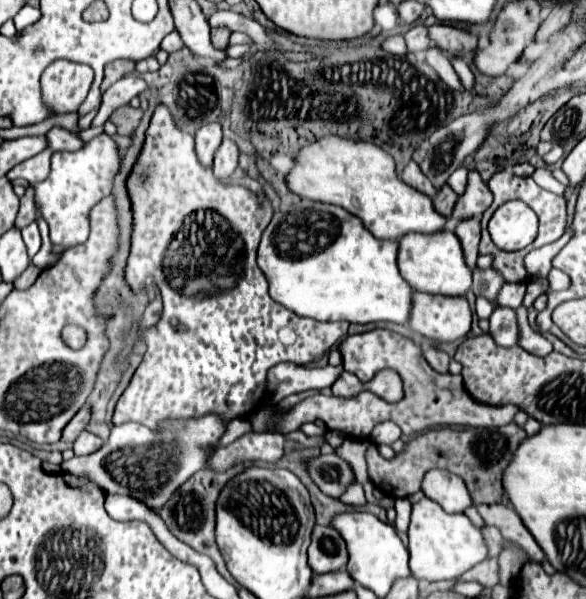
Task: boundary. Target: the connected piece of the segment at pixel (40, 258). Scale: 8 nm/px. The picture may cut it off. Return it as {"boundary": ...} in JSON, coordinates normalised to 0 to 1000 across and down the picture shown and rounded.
{"boundary":[[[67,361],[60,371],[67,374],[67,384],[70,384],[72,407],[65,422],[56,429],[55,439],[73,451],[97,437],[97,424],[90,421],[90,407],[84,401],[84,381],[80,381],[77,364]]]}

